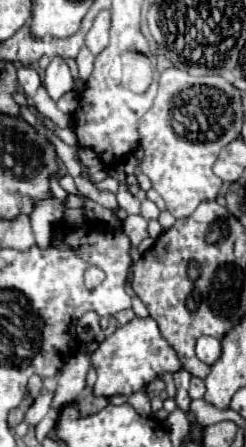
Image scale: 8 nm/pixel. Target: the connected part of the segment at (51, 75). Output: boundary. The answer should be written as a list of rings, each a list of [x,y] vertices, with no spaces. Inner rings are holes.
[[[54,57],[48,69],[44,71],[44,87],[52,99],[60,99],[64,93],[72,91],[74,79],[64,57]]]

